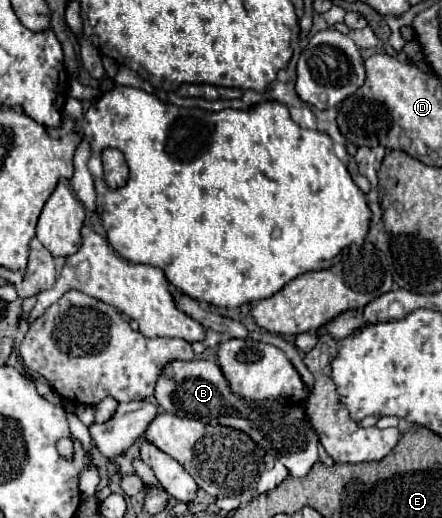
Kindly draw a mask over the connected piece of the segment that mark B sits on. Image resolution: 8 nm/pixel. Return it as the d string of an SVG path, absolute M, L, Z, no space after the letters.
M193 359L191 363L171 363L171 367L163 369L163 375L155 385L155 399L167 413L173 413L177 417L197 419L207 425L225 425L243 431L263 451L273 449L277 461L285 465L291 477L305 477L319 461L319 433L307 425L307 415L301 407L291 407L287 411L271 411L267 407L259 407L253 401L237 397L229 389L229 381L221 373L219 365L213 361Z

